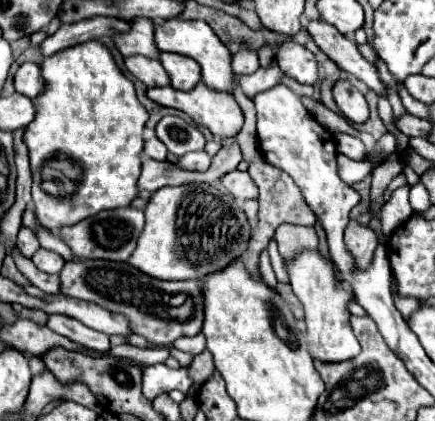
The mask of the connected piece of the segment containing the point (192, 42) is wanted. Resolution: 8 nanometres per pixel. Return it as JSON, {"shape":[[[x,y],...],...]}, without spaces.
{"shape":[[[165,19],[161,25],[155,25],[155,45],[159,51],[179,53],[195,59],[203,69],[203,81],[219,91],[231,91],[231,85],[237,83],[233,67],[231,67],[231,53],[213,33],[213,29],[203,21],[187,21],[187,19]]]}

